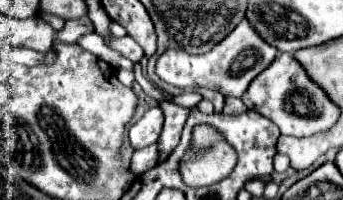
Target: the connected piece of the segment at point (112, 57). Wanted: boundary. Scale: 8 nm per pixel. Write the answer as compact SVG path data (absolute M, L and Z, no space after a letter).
M87 33L87 35L81 35L77 41L75 41L77 45L81 45L81 47L85 47L87 51L91 51L93 55L97 55L99 59L103 59L103 61L115 61L117 65L120 67L124 67L127 70L134 70L134 64L129 59L121 59L115 51L111 51L105 43L103 43L103 39L97 35L97 33Z

